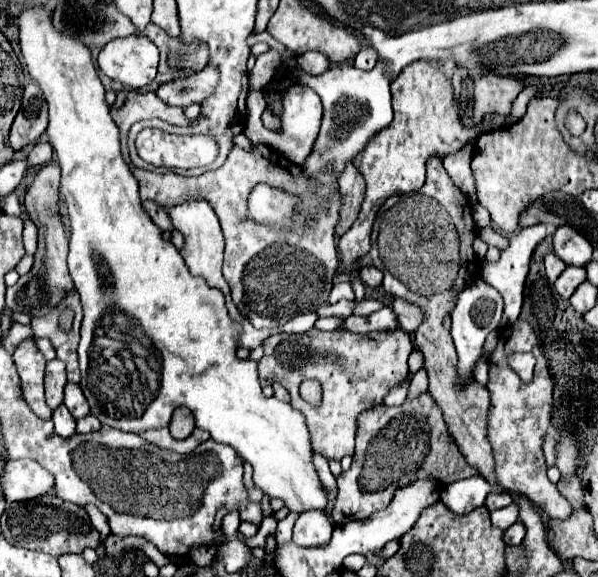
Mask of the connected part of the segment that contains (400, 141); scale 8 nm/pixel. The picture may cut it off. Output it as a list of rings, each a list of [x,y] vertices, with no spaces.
[[[415,61],[407,65],[393,81],[391,81],[391,95],[393,95],[393,121],[375,133],[365,149],[353,159],[353,165],[361,171],[367,183],[365,201],[361,213],[353,227],[339,239],[339,253],[341,261],[353,269],[353,263],[365,255],[371,247],[371,225],[385,203],[387,197],[397,193],[417,191],[425,183],[425,161],[431,155],[447,155],[461,149],[471,137],[477,137],[473,129],[467,129],[461,124],[459,115],[459,100],[454,97],[453,87],[445,77],[441,63],[429,61]]]

